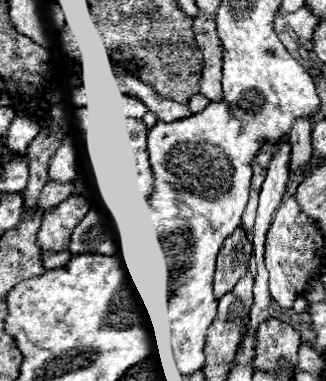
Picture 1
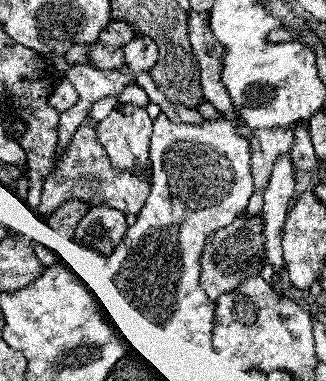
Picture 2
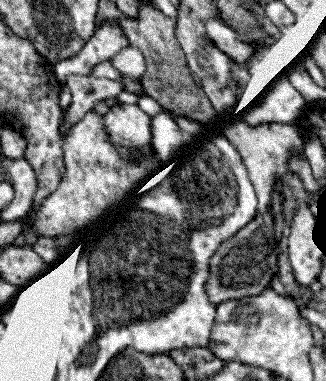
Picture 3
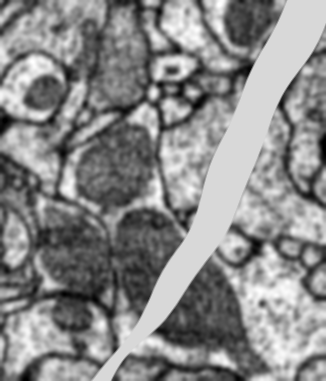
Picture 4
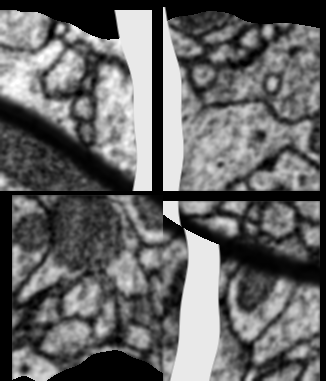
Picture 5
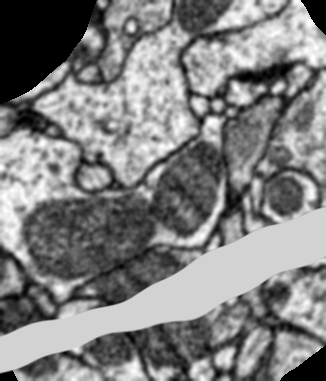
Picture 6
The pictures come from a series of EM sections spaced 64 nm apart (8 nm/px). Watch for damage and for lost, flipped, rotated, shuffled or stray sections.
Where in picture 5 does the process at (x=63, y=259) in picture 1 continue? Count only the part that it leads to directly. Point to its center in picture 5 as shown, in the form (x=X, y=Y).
(x=82, y=110)

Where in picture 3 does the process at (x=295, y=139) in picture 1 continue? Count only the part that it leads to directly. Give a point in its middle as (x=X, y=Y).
(x=299, y=164)

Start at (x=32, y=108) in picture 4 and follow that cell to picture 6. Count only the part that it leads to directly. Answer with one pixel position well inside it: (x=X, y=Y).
(x=290, y=197)

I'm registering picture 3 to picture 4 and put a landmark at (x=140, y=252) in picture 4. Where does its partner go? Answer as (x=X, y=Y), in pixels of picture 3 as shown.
(x=158, y=249)

